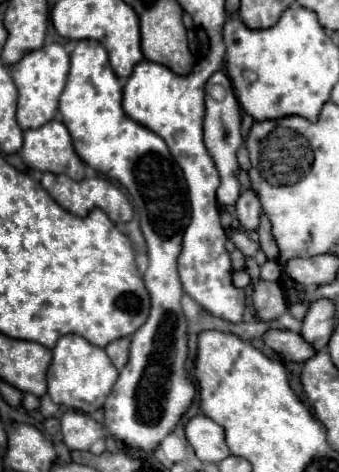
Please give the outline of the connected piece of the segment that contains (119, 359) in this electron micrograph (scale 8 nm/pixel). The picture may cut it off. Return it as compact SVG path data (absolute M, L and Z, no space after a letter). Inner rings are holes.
M123 337L123 339L117 339L117 341L113 341L113 343L109 343L109 345L105 347L105 353L109 355L109 359L113 361L113 365L115 365L119 371L127 365L129 345L131 345L131 339L129 339L129 337Z

